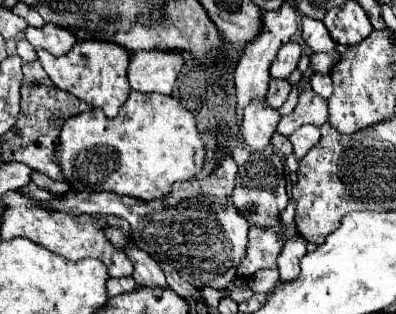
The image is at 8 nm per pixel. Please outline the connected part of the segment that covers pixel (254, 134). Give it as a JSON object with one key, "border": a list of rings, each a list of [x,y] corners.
{"border":[[[252,101],[244,109],[242,137],[250,149],[266,149],[270,145],[270,137],[276,131],[280,115],[266,101]]]}

